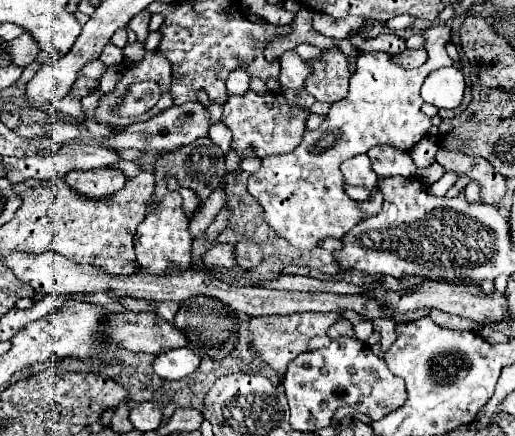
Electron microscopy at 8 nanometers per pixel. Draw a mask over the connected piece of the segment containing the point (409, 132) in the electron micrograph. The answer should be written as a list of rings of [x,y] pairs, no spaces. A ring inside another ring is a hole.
[[[440,24],[430,26],[422,32],[422,36],[424,36],[424,48],[428,52],[428,60],[418,68],[406,70],[400,64],[394,64],[392,54],[388,52],[362,52],[356,60],[356,74],[350,78],[348,96],[332,104],[322,126],[312,132],[306,130],[300,146],[294,152],[288,152],[282,156],[266,156],[262,160],[260,170],[248,176],[248,192],[262,204],[266,212],[266,222],[274,228],[278,236],[284,236],[296,248],[312,250],[324,238],[340,240],[362,218],[372,216],[382,208],[382,194],[372,196],[372,200],[368,202],[356,202],[344,194],[344,178],[340,174],[340,162],[344,162],[354,154],[366,154],[374,146],[392,146],[392,148],[400,148],[402,152],[408,152],[416,142],[420,142],[426,136],[430,128],[430,118],[420,110],[424,104],[420,96],[420,86],[424,84],[426,76],[432,70],[438,70],[440,66],[452,66],[452,60],[446,54],[446,44],[450,42],[450,28]]]

